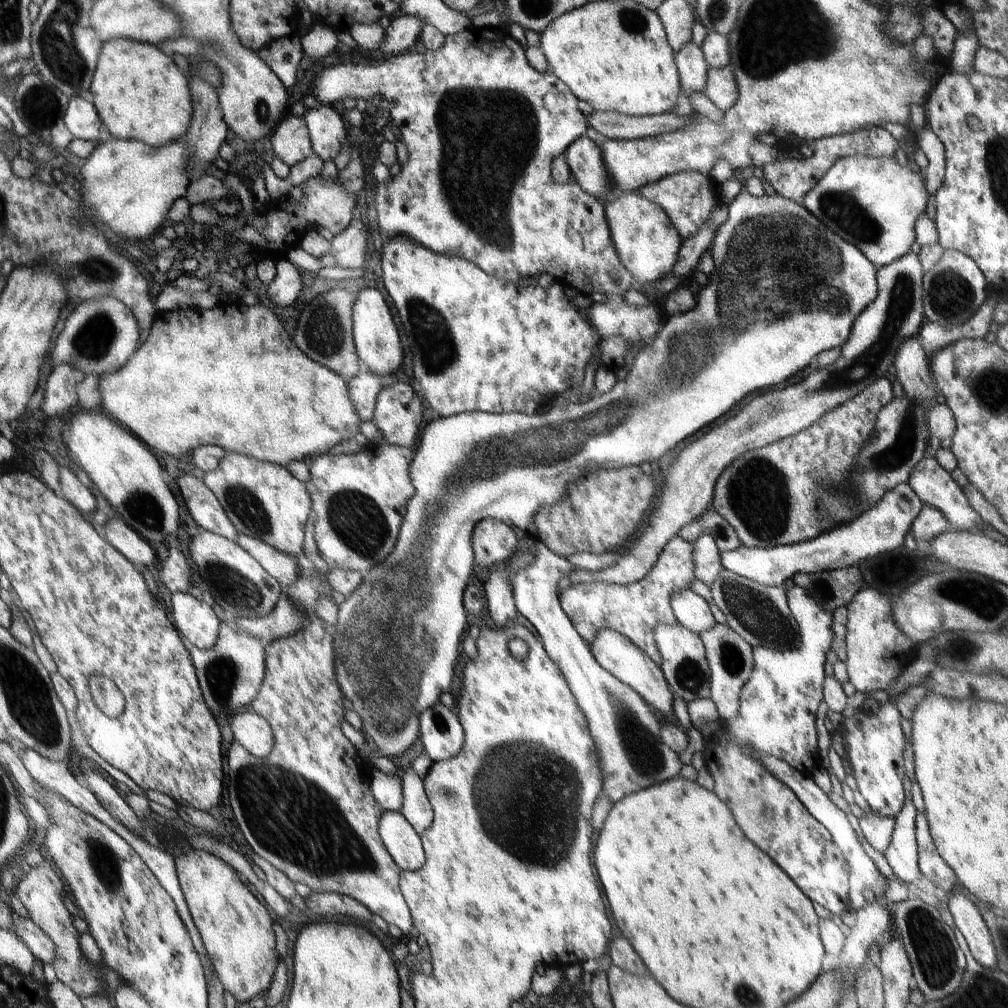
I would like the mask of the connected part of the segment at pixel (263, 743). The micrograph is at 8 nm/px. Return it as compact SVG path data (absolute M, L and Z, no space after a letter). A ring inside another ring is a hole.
M247 708L232 717L234 738L256 758L268 758L274 746L274 734L267 720Z

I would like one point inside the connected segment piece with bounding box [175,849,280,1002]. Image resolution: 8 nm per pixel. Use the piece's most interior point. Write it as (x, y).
(236, 928)

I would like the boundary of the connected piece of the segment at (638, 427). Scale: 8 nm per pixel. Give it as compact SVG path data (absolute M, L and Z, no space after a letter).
M740 191L728 204L728 220L718 227L717 233L711 242L709 255L712 256L716 268L707 276L706 288L702 288L696 308L684 314L665 315L660 330L634 357L634 363L628 376L617 382L614 388L606 394L593 394L588 402L573 403L564 398L562 393L556 396L546 412L527 415L524 413L485 413L480 411L452 415L450 417L434 419L430 422L413 454L409 466L410 480L415 493L407 502L407 511L402 521L398 540L394 550L384 562L373 565L363 580L344 602L339 605L337 623L332 628L334 656L334 670L336 682L342 694L352 702L353 710L360 716L364 727L363 734L370 743L376 744L380 752L384 752L389 759L400 756L416 742L420 734L420 714L427 708L432 708L440 700L442 692L450 691L452 670L458 662L460 650L460 636L462 630L468 628L466 624L466 609L463 605L463 594L467 584L473 581L472 566L474 566L474 551L472 550L472 532L474 526L481 519L495 518L514 524L524 530L529 536L536 533L534 515L544 504L556 504L566 496L568 484L586 476L596 468L620 468L622 466L640 466L642 462L654 462L666 452L672 450L684 439L694 436L698 430L708 426L720 416L726 414L732 406L742 398L758 388L774 386L784 382L796 372L806 368L821 352L842 346L852 332L852 325L856 317L877 297L877 267L856 248L853 244L834 234L824 226L818 218L810 214L804 206L796 204L788 198L774 194L761 197L752 196L748 191Z

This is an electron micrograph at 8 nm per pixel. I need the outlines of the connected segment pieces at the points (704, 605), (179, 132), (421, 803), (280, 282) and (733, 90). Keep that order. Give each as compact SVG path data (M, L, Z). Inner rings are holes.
M690 589L674 592L670 604L677 622L696 634L716 624L708 602Z
M126 38L104 42L89 91L94 98L92 106L96 108L103 126L116 139L143 142L152 148L160 148L170 142L182 140L190 128L192 96L188 79L178 70L171 56L157 46Z
M411 769L401 777L404 802L400 814L412 825L414 832L422 836L430 828L433 812L423 779Z
M286 258L276 261L276 270L276 278L268 285L268 298L276 306L292 306L304 290L302 276L298 268Z
M730 65L720 69L709 68L703 92L716 108L724 112L732 108L738 100L738 86Z

